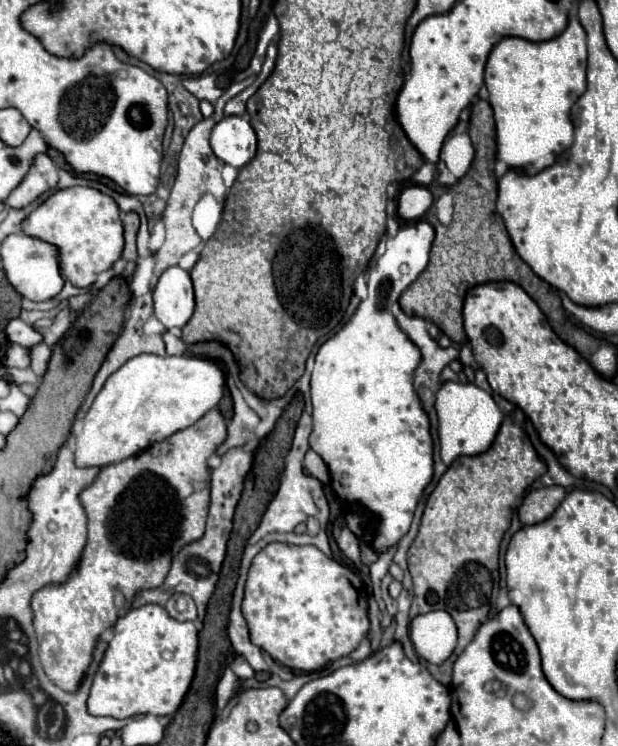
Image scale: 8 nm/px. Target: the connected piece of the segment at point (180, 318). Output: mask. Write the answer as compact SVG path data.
M177 265L165 269L153 289L153 315L165 329L181 329L191 319L193 307L195 297L189 273Z

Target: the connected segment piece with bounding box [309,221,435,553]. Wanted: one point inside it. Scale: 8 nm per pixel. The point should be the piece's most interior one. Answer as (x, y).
(369, 426)

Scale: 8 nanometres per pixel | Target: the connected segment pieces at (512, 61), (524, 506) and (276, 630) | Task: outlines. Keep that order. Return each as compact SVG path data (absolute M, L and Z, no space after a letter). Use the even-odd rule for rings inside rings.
M569 19L567 29L551 39L533 43L527 39L501 39L497 47L491 51L485 65L485 85L489 91L489 103L495 113L497 123L497 159L505 161L509 169L525 175L537 175L545 167L551 167L563 151L573 143L573 123L571 123L571 107L585 91L585 71L587 71L587 45L585 45L585 29L577 19Z
M559 485L541 487L541 489L531 491L519 507L521 523L523 525L535 525L535 523L549 519L549 515L553 515L553 511L559 507L563 497L565 497L565 489Z
M269 543L263 547L249 567L241 613L247 621L249 639L253 645L269 653L275 661L307 673L319 671L329 661L355 651L369 631L367 593L360 576L349 567L329 559L313 545L299 547L287 543Z

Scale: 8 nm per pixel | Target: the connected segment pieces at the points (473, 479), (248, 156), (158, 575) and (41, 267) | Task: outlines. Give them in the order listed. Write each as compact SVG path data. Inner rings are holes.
M515 409L505 417L489 451L453 461L427 499L419 533L407 555L415 591L411 617L437 609L447 611L459 631L459 641L453 653L455 657L487 621L487 613L497 599L499 545L511 525L517 499L547 471L545 463L537 457L527 433L523 431L523 421L525 415Z
M231 115L213 127L211 147L217 159L239 169L255 157L257 137L247 119Z
M215 407L207 411L195 425L173 433L169 439L151 445L139 457L129 457L119 463L111 463L101 469L101 475L83 491L83 503L89 519L89 537L81 553L77 569L67 577L67 581L57 585L45 585L31 597L33 627L39 639L53 633L59 639L59 651L55 655L39 653L41 665L47 677L63 691L75 691L87 671L93 647L99 635L113 627L113 623L129 611L131 601L137 591L159 587L169 573L169 563L173 555L193 539L205 533L205 519L209 511L209 467L207 459L225 441L227 427L221 411Z
M25 233L9 235L1 247L1 265L9 283L25 299L47 301L63 289L65 279L61 279L61 271L57 267L57 247L49 247L49 243L41 243L41 239L33 239Z

